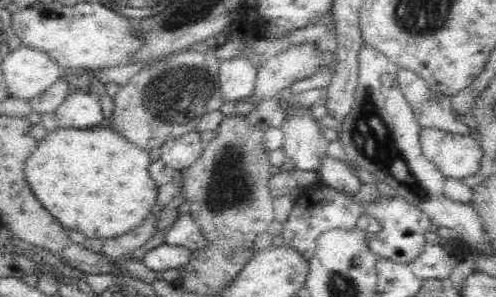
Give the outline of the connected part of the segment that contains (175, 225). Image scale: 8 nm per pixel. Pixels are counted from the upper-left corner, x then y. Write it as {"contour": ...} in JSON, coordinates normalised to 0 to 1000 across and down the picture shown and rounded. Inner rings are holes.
{"contour":[[[375,721],[349,744],[331,791],[331,822],[367,825],[383,842],[407,842],[419,822],[407,768],[399,768],[387,727]]]}

